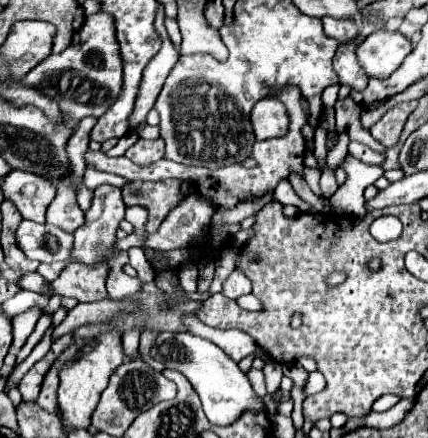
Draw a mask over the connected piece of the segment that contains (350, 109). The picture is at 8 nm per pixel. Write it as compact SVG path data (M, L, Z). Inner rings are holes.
M350 97L338 99L338 103L334 105L334 111L336 111L336 133L346 131L352 141L360 141L376 151L380 149L380 143L376 143L376 139L370 135L370 131L364 129L360 123L362 107L358 103L354 103Z

